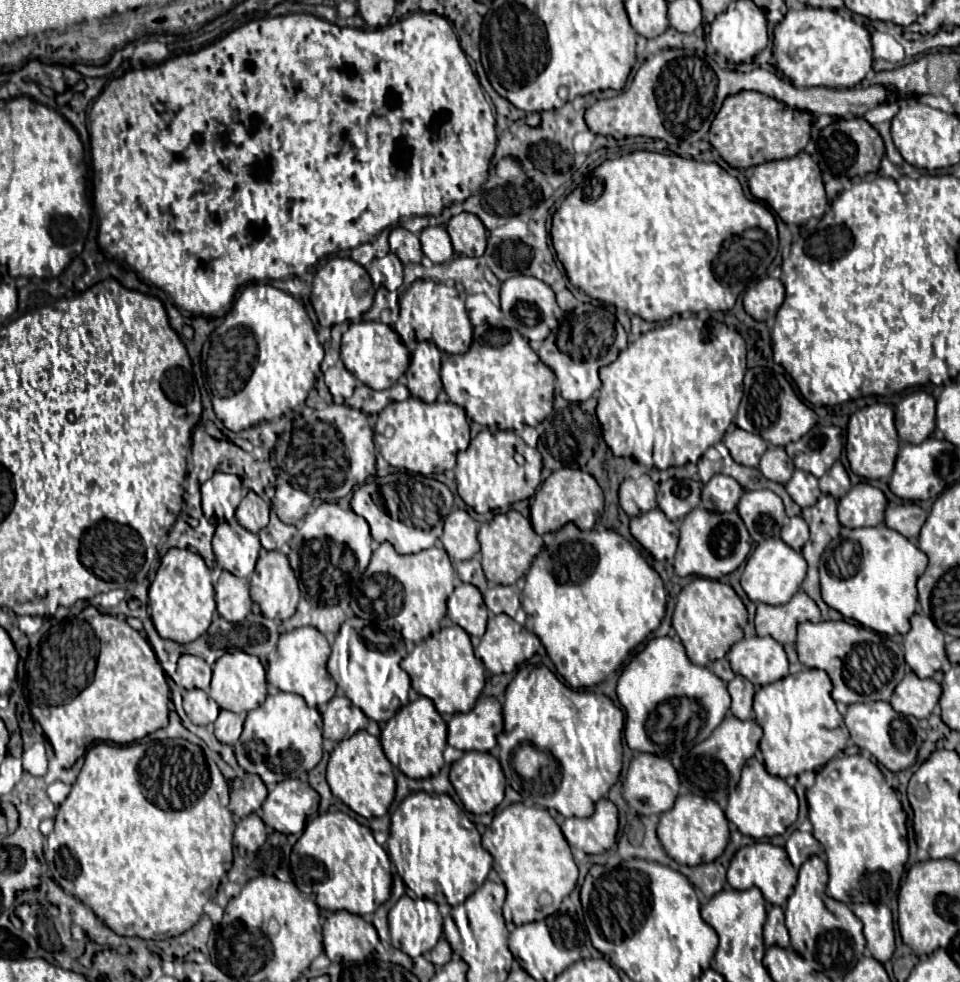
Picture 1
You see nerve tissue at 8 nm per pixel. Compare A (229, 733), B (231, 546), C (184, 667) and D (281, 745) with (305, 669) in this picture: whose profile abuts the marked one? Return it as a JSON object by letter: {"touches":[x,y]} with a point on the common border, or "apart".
{"A":"apart","B":"apart","C":"apart","D":{"touches":[302,698]}}

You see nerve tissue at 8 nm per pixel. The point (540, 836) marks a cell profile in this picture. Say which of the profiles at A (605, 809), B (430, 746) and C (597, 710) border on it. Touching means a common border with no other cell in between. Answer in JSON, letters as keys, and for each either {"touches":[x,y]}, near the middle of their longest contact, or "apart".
{"A":{"touches":[567,842]},"B":"apart","C":{"touches":[544,808]}}

